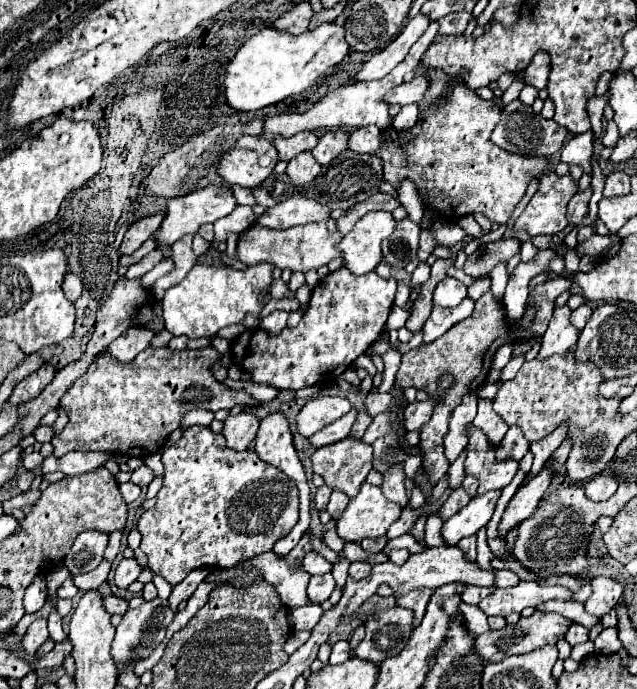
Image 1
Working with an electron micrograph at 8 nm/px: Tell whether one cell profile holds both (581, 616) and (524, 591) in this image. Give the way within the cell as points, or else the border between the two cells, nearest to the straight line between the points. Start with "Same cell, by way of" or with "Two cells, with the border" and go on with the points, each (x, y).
Two cells, with the border (537, 607), (541, 607), (542, 605), (545, 605), (546, 603), (549, 603), (553, 600), (560, 600), (566, 603), (572, 603), (572, 601), (575, 600)

